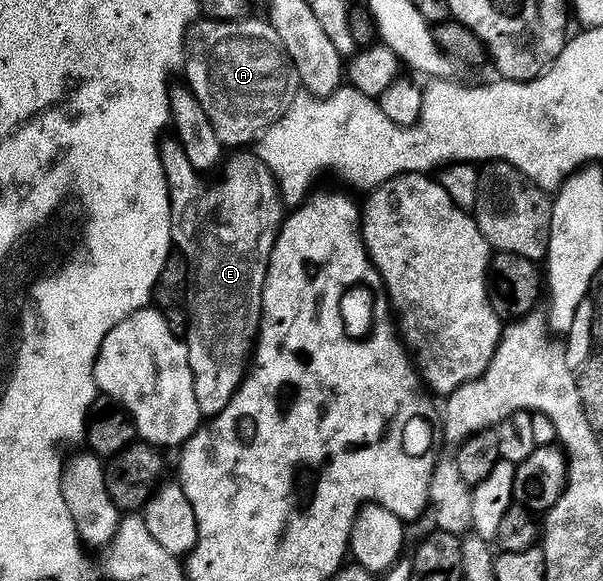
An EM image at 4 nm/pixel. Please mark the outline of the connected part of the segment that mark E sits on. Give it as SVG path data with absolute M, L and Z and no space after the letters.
M176 139L164 141L160 142L159 148L163 185L169 190L169 239L172 248L184 257L185 268L189 271L183 340L193 376L195 403L202 418L212 419L227 408L229 400L245 380L247 362L259 332L261 292L265 286L269 256L277 232L281 230L283 198L275 174L265 166L262 158L252 152L234 152L237 154L220 166L221 178L214 185L205 186L201 182L204 181L202 174L187 163L181 144Z

